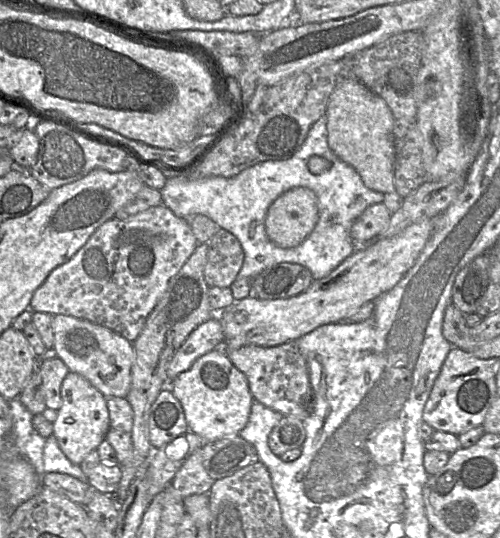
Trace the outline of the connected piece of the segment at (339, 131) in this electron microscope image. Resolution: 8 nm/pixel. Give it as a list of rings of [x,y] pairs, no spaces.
[[[357,79],[345,80],[339,83],[330,94],[324,116],[327,143],[332,152],[357,171],[367,188],[382,194],[394,192],[394,118],[386,102]]]

